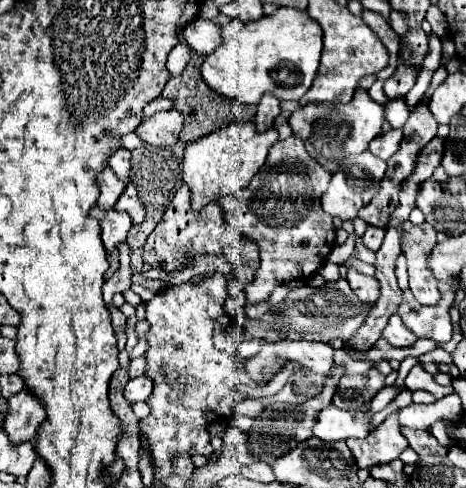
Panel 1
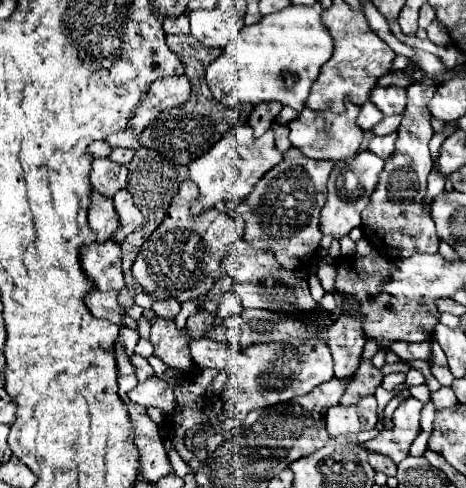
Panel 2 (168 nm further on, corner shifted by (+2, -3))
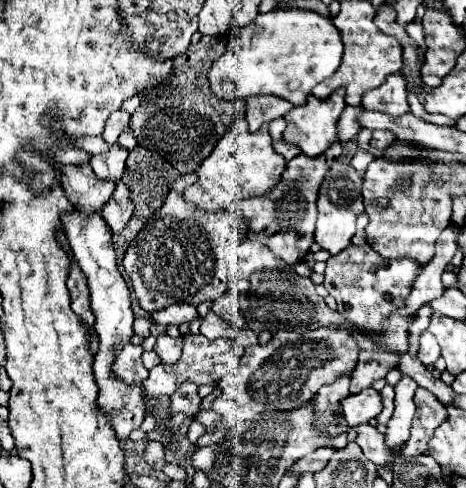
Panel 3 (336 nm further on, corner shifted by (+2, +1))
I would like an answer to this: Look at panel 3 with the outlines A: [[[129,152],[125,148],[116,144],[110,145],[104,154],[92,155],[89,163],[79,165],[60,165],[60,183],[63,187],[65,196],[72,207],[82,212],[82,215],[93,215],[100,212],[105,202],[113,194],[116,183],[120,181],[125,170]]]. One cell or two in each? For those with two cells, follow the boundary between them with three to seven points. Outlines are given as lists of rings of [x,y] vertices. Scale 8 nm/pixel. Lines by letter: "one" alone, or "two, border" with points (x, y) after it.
A: two, border (89, 163), (92, 171), (99, 178), (111, 178), (116, 182)

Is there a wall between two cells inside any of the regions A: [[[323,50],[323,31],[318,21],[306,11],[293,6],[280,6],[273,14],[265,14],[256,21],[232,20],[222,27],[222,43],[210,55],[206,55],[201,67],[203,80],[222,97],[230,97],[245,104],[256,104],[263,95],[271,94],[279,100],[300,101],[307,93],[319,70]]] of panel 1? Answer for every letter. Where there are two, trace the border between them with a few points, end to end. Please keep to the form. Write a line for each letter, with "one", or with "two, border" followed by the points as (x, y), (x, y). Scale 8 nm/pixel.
A: one

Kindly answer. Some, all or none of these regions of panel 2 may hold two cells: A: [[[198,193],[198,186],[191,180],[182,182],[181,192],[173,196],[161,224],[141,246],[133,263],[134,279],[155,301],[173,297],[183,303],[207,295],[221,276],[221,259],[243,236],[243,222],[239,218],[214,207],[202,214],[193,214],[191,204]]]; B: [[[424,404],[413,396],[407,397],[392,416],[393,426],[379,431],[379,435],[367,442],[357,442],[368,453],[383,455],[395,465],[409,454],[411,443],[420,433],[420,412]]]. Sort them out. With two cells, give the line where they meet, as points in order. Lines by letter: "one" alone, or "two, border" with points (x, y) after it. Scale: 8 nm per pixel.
A: one
B: one

